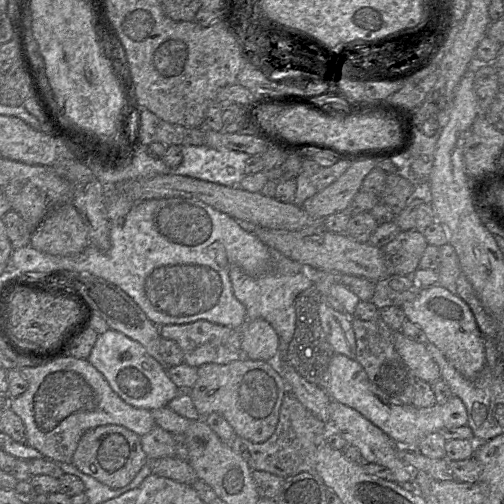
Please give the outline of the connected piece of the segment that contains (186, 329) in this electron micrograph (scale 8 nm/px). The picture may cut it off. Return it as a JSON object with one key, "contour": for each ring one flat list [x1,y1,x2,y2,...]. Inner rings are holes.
{"contour":[[196,320,186,324,166,324,159,327,162,338,175,341,181,348,184,363,198,368,207,363,228,364,242,356,240,330,207,320]]}

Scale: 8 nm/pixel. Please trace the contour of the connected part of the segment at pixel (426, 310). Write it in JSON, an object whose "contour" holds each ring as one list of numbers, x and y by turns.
{"contour":[[434,284,401,306,406,318,418,325,449,363,466,379,475,380,486,366,485,337,478,328,469,305,456,293]]}

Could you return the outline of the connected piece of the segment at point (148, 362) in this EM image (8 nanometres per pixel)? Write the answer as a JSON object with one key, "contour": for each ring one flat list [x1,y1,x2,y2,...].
{"contour":[[113,329,99,334,87,360,105,377,112,390,134,407,154,410,167,406,180,394,166,369,139,342]]}

